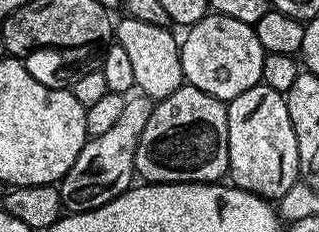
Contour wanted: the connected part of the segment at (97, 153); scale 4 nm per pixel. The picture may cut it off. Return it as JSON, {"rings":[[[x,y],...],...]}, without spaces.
{"rings":[[[146,96],[128,97],[125,109],[114,122],[113,128],[109,128],[109,132],[104,132],[102,136],[88,137],[73,168],[69,168],[69,172],[58,183],[59,195],[68,211],[96,210],[131,189],[137,178],[137,144],[141,140],[141,132],[145,132],[145,124],[149,124],[149,116],[154,107],[155,102]]]}

